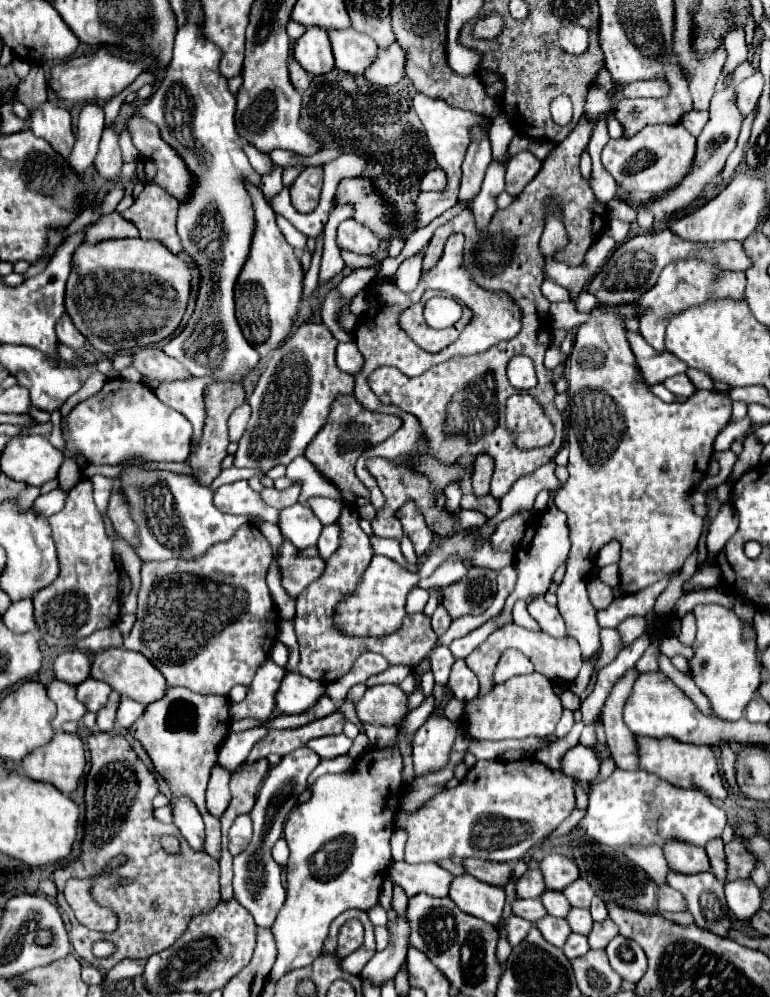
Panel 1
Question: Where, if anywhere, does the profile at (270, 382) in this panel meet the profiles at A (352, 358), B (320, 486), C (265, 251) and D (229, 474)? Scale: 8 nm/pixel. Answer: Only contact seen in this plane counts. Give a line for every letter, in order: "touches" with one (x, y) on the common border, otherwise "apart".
A: touches (337, 365)
B: touches (295, 458)
C: touches (277, 347)
D: touches (250, 467)

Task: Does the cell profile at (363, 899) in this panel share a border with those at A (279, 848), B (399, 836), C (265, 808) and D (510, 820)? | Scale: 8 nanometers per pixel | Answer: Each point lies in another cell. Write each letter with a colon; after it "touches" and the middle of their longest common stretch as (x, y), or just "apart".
A: touches (289, 850)
B: touches (390, 844)
C: touches (284, 897)
D: touches (395, 815)

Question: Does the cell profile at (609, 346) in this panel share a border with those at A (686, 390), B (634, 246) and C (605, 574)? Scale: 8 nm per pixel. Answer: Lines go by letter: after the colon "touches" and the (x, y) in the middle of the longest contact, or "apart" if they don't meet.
A: touches (687, 397)
B: touches (619, 303)
C: touches (619, 575)

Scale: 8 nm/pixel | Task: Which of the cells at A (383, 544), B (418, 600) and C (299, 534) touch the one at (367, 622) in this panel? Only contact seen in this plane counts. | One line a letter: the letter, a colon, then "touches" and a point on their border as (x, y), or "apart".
A: touches (396, 562)
B: touches (406, 598)
C: apart

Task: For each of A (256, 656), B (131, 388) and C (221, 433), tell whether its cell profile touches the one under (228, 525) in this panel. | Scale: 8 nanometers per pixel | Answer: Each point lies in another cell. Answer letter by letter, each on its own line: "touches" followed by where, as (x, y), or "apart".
A: touches (201, 554)
B: touches (134, 461)
C: touches (198, 482)

